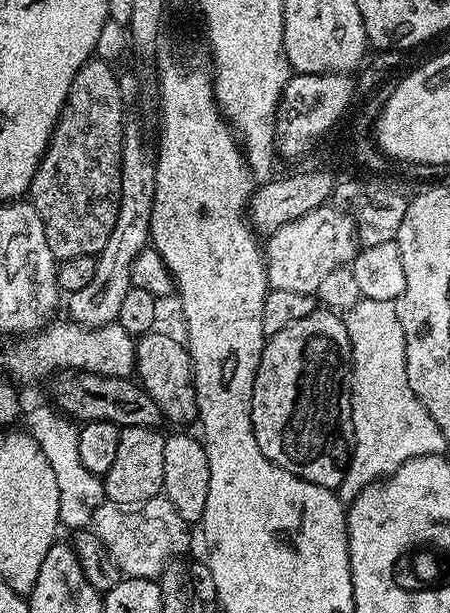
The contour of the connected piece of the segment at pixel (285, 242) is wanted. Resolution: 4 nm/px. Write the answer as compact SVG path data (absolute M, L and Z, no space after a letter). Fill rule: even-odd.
M331 205L318 207L297 221L289 221L266 240L267 286L315 295L323 278L328 273L333 273L333 269L348 266L356 254L354 218L350 214L342 215L341 212L334 211Z

